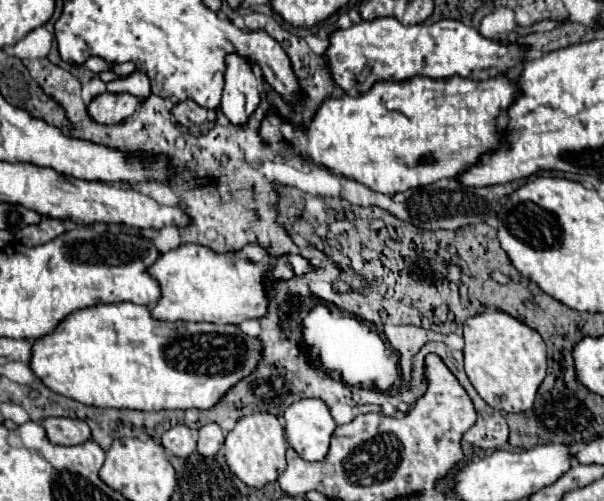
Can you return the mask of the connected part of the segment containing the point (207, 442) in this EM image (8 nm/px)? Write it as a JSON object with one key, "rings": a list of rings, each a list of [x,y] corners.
{"rings":[[[208,423],[198,429],[198,453],[216,455],[224,445],[224,433],[216,423]]]}

